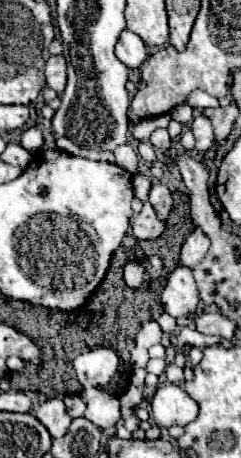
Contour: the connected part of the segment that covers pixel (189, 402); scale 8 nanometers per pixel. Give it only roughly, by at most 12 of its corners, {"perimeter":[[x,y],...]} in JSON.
{"perimeter":[[179,384],[159,386],[151,400],[161,428],[185,426],[199,414]]}

